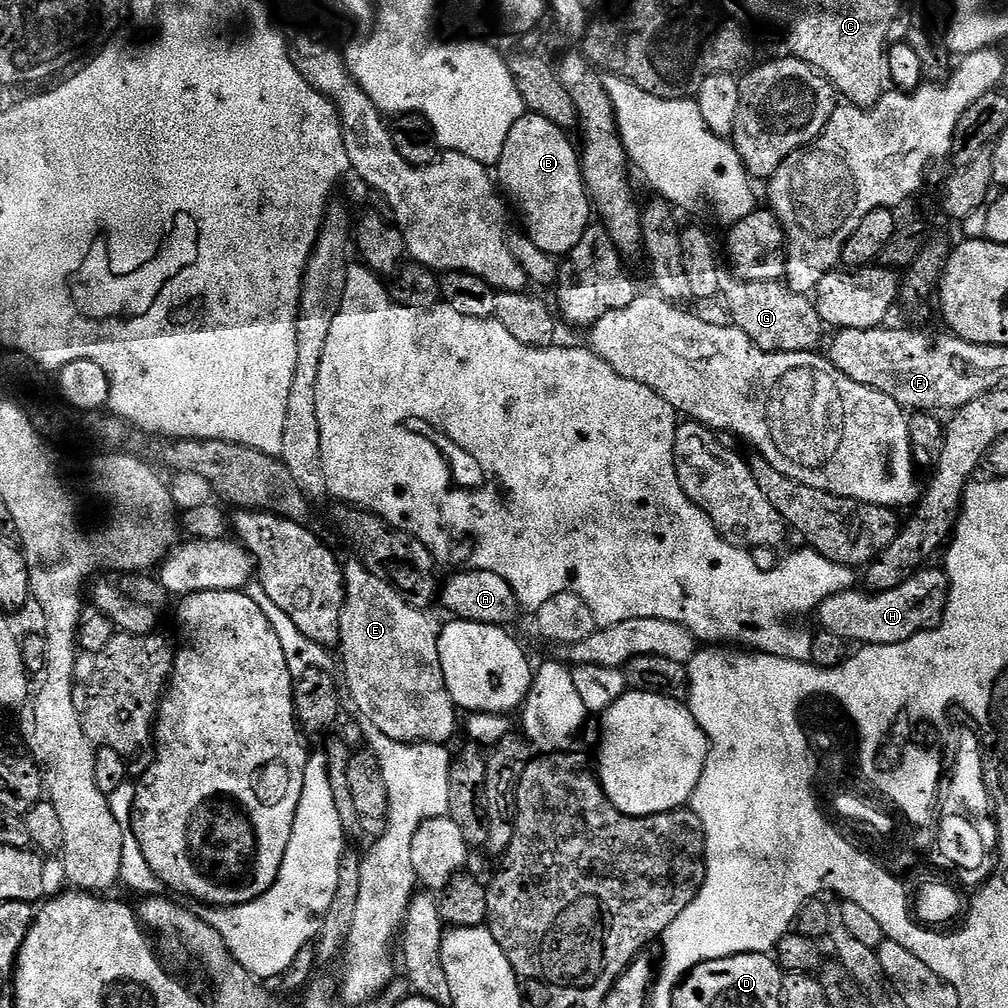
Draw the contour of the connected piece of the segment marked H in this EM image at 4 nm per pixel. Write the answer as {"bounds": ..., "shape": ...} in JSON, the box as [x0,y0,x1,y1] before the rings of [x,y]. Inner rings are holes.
{"bounds":[818,567,948,646],"shape":[[[939,567],[927,568],[913,572],[908,580],[885,592],[869,594],[864,590],[858,590],[858,592],[856,592],[857,590],[849,590],[826,598],[818,609],[819,627],[823,631],[838,634],[838,638],[856,646],[897,644],[898,642],[906,642],[912,636],[917,636],[919,632],[925,631],[929,626],[935,625],[939,621],[940,617],[944,615],[944,603],[948,600],[947,577]]]}

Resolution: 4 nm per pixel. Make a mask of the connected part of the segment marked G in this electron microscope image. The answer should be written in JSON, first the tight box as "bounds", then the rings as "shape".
{"bounds":[719,274,826,352],"shape":[[[724,274],[720,277],[719,295],[724,296],[728,316],[732,319],[729,321],[763,352],[810,352],[819,349],[820,339],[821,344],[825,339],[826,325],[815,303],[807,295],[792,292],[787,283],[771,280],[765,284],[752,284]]]}

